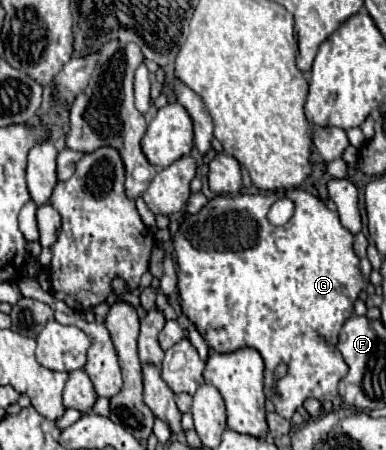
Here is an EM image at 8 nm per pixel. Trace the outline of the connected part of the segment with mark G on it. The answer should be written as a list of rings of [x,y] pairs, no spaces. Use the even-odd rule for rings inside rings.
[[[294,188],[286,190],[286,198],[296,204],[294,216],[286,226],[272,226],[268,222],[268,210],[276,198],[278,194],[238,194],[234,198],[214,196],[200,212],[188,214],[180,222],[172,244],[178,264],[182,312],[214,352],[230,354],[246,346],[258,350],[266,364],[264,394],[274,402],[276,412],[290,420],[310,394],[320,402],[334,400],[338,396],[338,384],[348,372],[348,364],[336,348],[338,332],[354,314],[354,302],[366,284],[360,272],[360,260],[352,248],[354,234],[340,224],[336,212],[328,210],[326,204],[310,192]],[[278,362],[288,366],[282,378],[274,376]]]

